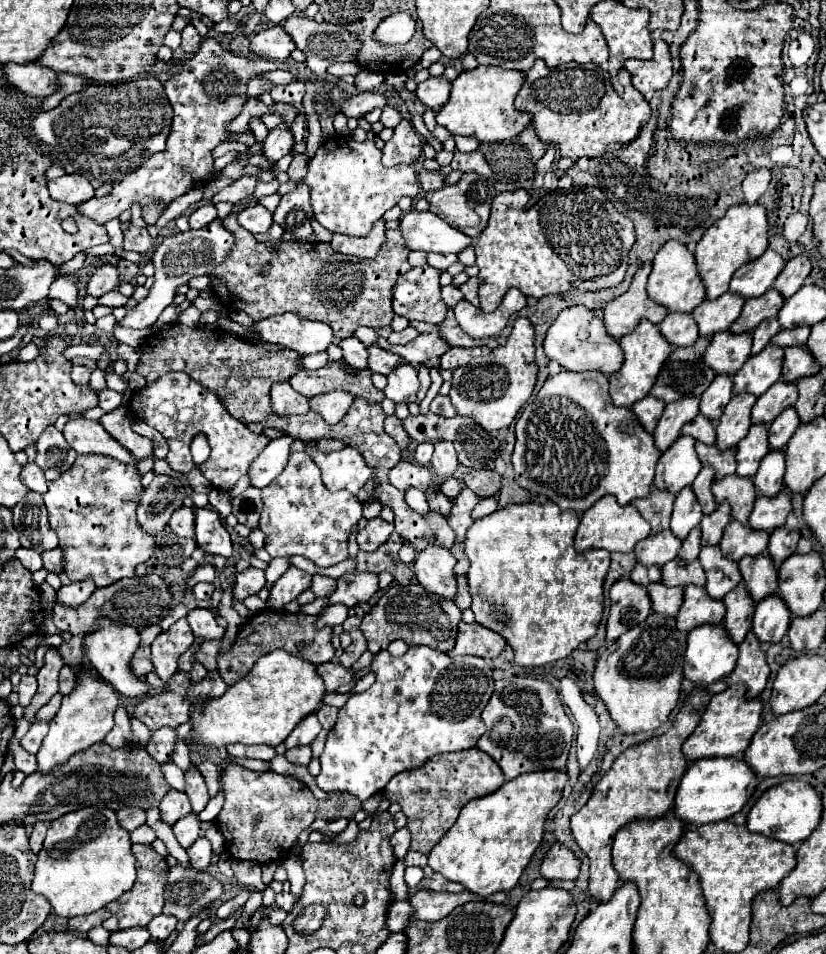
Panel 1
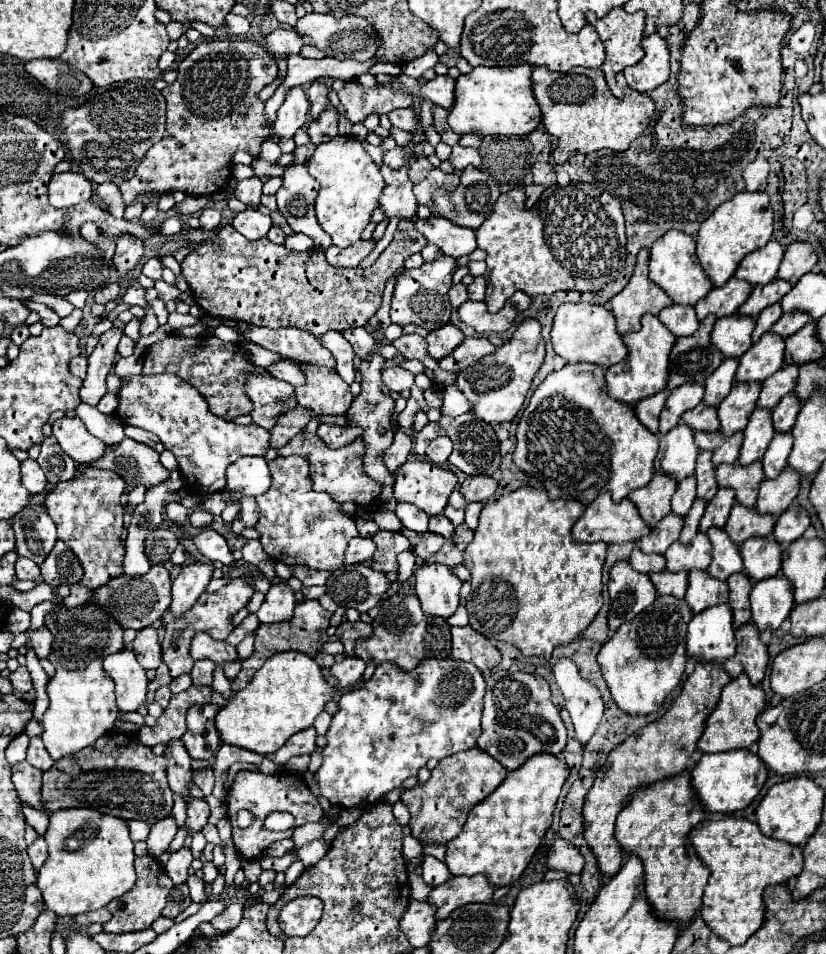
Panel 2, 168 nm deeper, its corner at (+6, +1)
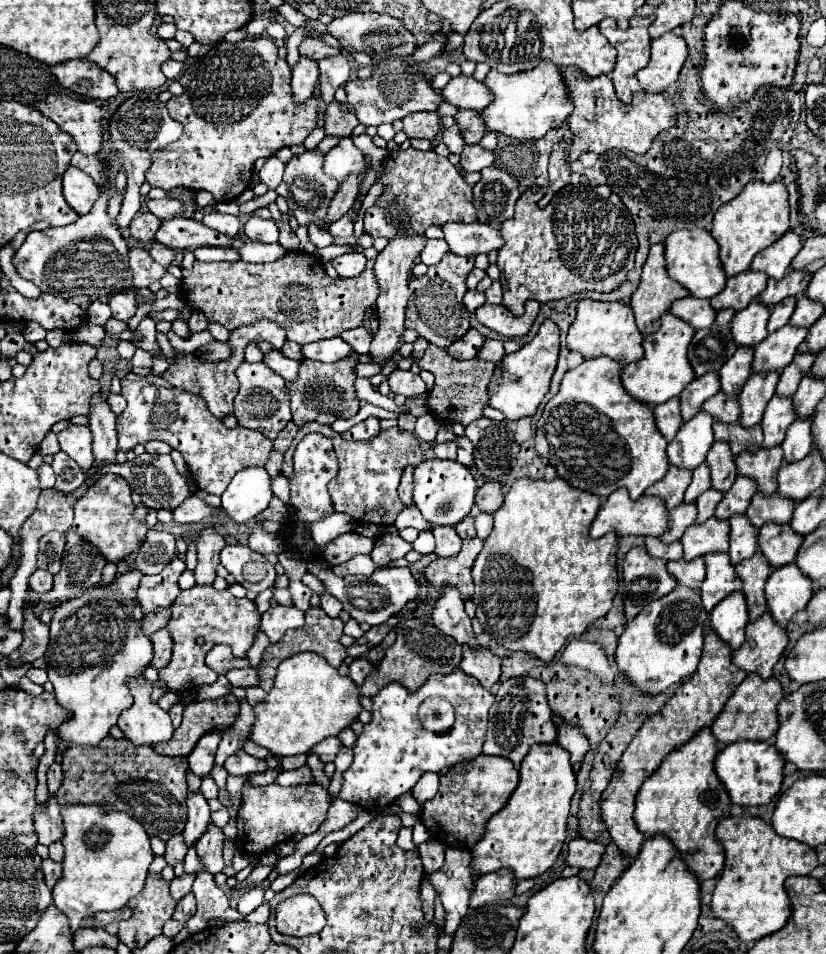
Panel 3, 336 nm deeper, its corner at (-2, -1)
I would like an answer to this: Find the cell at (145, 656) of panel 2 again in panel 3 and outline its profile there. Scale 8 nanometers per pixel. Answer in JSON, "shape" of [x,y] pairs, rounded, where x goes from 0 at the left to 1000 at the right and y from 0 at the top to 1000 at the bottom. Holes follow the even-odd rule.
{"shape":[[[195,659],[190,664],[183,666],[185,672],[185,680],[188,680],[188,689],[183,693],[183,697],[188,701],[197,701],[202,699],[202,695],[207,693],[207,684],[209,684],[209,668],[202,659]]]}

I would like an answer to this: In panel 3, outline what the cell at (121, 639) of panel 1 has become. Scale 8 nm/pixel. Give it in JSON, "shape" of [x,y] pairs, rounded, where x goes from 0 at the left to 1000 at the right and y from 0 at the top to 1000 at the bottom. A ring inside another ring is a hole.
{"shape":[[[166,710],[161,716],[156,716],[156,720],[161,724],[163,737],[146,747],[142,758],[149,766],[149,773],[163,783],[205,777],[212,764],[207,760],[205,747],[183,737],[183,716],[176,710]]]}

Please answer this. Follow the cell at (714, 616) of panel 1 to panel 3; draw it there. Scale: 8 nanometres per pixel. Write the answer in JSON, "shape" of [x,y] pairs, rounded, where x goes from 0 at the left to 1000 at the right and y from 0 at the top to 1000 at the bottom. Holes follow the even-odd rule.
{"shape":[[[861,580],[854,582],[856,605],[849,615],[849,628],[856,640],[861,640],[870,630],[875,630],[883,622],[897,617],[897,607],[890,601],[890,594],[880,580]]]}

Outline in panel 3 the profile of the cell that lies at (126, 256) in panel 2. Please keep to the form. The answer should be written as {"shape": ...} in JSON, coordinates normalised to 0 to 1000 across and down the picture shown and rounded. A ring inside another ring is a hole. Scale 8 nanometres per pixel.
{"shape":[[[176,221],[161,230],[156,242],[166,255],[171,255],[173,259],[180,259],[180,255],[185,255],[185,251],[188,251],[188,242],[192,240],[192,236],[195,236],[192,227]]]}

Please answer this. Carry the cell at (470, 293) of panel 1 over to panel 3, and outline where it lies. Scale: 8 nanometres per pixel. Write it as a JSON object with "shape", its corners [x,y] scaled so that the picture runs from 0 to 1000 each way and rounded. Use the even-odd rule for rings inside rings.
{"shape":[[[597,295],[597,299],[587,305],[587,309],[590,309],[590,318],[604,320],[609,316],[609,301],[607,301],[607,297]]]}

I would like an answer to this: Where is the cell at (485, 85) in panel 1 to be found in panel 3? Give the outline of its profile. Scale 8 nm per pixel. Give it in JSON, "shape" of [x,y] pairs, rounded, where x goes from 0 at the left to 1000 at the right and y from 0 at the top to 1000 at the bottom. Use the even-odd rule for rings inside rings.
{"shape":[[[657,62],[650,72],[623,79],[609,79],[594,72],[587,87],[599,100],[597,108],[582,118],[590,137],[609,139],[623,146],[655,146],[662,137],[679,133],[694,116],[694,106],[682,85],[682,74],[665,62]]]}

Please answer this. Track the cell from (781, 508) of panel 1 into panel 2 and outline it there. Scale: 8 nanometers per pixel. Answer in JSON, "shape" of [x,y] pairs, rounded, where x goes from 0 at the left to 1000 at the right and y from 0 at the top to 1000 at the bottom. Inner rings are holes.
{"shape":[[[950,490],[941,502],[926,502],[919,510],[919,521],[914,536],[921,540],[943,542],[960,529],[960,523],[967,517],[967,502],[960,492]]]}

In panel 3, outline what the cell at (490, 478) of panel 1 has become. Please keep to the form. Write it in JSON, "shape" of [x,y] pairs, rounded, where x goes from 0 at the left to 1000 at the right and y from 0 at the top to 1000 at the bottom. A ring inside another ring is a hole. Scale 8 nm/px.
{"shape":[[[592,504],[592,506],[582,508],[580,515],[577,515],[575,529],[580,531],[580,536],[599,538],[609,529],[609,513],[607,513],[607,508],[599,506],[599,504]]]}

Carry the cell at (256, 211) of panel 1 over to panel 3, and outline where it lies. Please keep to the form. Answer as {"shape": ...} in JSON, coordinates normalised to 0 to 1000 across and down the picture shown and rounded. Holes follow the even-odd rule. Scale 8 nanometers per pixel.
{"shape":[[[304,227],[297,238],[294,244],[304,251],[304,253],[316,253],[316,255],[335,255],[335,246],[338,240],[333,236],[331,230],[314,230],[314,227]]]}

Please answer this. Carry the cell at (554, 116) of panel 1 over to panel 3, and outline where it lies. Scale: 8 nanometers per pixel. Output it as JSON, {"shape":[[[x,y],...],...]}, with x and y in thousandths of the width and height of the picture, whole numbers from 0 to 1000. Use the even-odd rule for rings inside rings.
{"shape":[[[686,70],[682,77],[696,108],[696,114],[686,125],[686,131],[694,137],[691,169],[700,168],[703,160],[711,158],[732,160],[737,156],[762,156],[766,160],[783,160],[791,146],[820,129],[820,112],[805,97],[776,97],[776,102],[769,102],[764,110],[757,110],[747,104],[742,87],[735,79],[713,81],[699,70]]]}

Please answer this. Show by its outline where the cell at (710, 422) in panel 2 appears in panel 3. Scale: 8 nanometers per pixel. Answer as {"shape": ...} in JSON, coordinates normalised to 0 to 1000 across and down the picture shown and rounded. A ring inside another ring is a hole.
{"shape":[[[870,410],[870,412],[863,414],[861,418],[856,418],[849,429],[854,429],[854,431],[861,433],[868,441],[875,441],[875,443],[892,443],[892,441],[895,441],[895,435],[897,435],[892,416],[883,416],[883,414],[878,414],[875,410]]]}

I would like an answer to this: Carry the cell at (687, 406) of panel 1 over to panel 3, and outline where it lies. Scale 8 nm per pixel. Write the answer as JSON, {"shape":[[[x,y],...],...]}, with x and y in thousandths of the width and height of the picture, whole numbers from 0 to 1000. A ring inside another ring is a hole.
{"shape":[[[854,391],[854,393],[839,397],[824,412],[827,441],[834,441],[837,437],[841,437],[846,433],[849,425],[870,410],[873,410],[873,401],[870,401],[868,391]]]}

